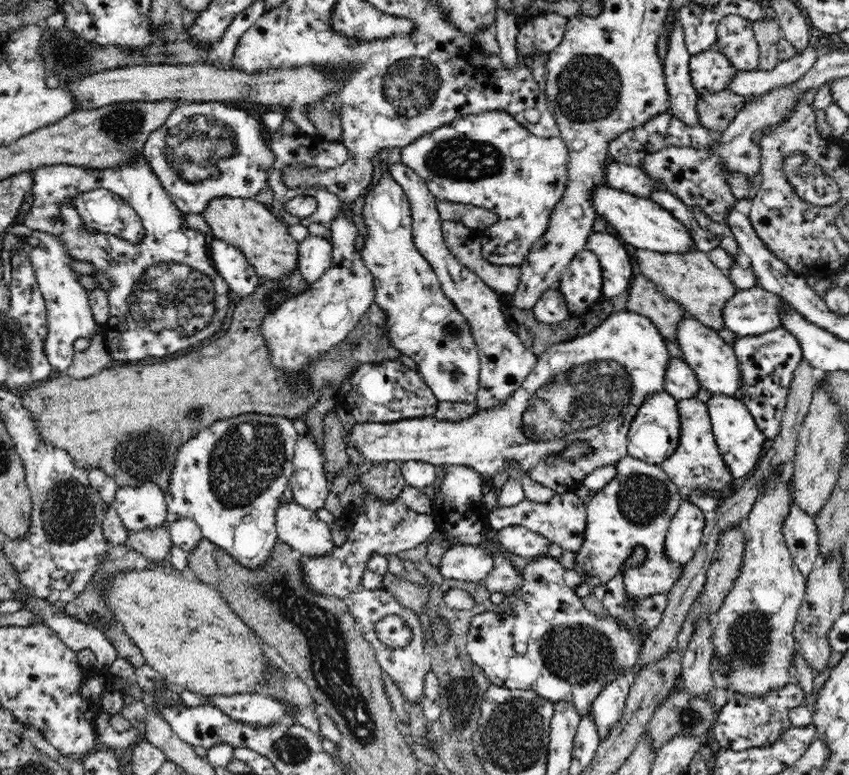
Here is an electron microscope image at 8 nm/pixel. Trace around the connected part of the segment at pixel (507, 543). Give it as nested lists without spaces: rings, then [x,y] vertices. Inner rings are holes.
[[[507,526],[497,532],[498,541],[506,550],[522,556],[522,558],[536,559],[546,555],[548,546],[552,543],[548,538],[524,528],[524,526]]]

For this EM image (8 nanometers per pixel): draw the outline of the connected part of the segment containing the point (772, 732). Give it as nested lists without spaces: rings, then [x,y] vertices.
[[[798,683],[786,684],[784,688],[770,690],[762,698],[750,698],[739,692],[731,694],[728,704],[717,712],[712,734],[722,749],[728,748],[741,751],[748,748],[766,748],[776,742],[786,729],[793,726],[789,721],[788,712],[796,706],[804,705],[804,691]]]

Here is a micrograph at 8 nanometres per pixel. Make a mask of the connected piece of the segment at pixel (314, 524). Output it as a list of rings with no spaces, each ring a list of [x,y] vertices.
[[[293,500],[281,502],[275,523],[277,538],[300,550],[302,555],[326,556],[336,548],[329,524],[320,520],[316,511],[308,510]]]

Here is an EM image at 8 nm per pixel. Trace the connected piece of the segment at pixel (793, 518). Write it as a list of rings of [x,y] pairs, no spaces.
[[[792,505],[784,519],[782,534],[796,566],[804,577],[808,576],[820,562],[818,529],[813,517]]]

